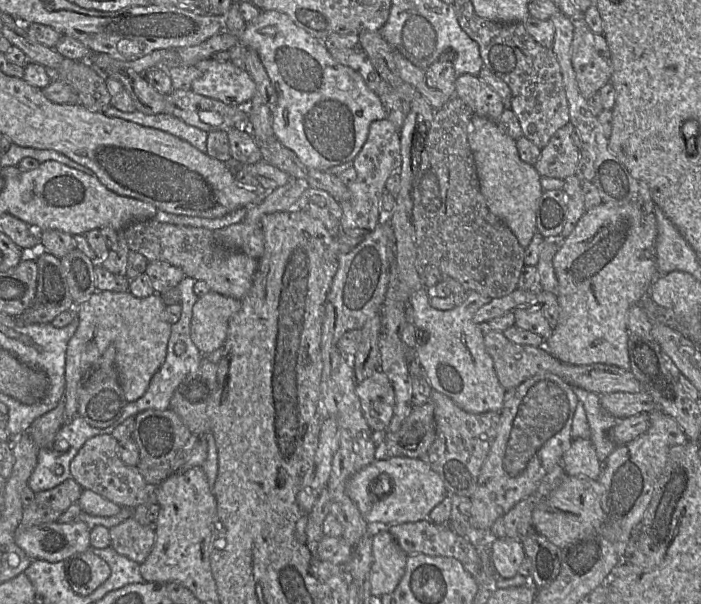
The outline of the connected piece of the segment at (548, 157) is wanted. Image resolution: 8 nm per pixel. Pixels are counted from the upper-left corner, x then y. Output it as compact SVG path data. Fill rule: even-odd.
M566 125L558 129L548 144L541 149L533 166L541 177L565 180L576 174L579 159L580 149L574 145Z

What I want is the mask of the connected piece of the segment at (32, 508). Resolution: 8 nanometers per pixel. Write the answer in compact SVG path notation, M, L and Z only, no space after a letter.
M69 478L52 489L37 492L30 506L24 508L21 526L57 522L72 504L78 502L82 491L82 486Z

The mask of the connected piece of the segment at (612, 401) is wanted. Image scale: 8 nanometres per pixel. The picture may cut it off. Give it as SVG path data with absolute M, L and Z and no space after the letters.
M614 392L599 394L601 406L616 418L630 417L639 413L650 413L658 409L651 395L638 393Z

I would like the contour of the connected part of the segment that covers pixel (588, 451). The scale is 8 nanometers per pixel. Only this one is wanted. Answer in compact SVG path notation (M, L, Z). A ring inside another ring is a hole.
M573 439L561 459L561 465L569 476L581 476L593 480L597 480L602 471L602 463L598 459L591 439Z

